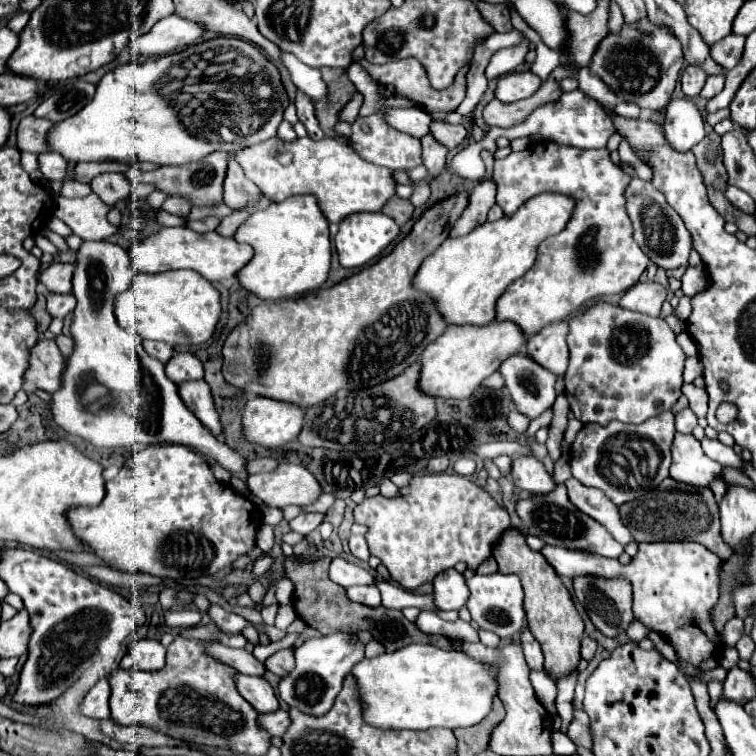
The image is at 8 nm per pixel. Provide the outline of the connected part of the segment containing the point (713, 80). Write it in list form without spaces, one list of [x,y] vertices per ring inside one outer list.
[[[709,76],[705,86],[703,86],[703,90],[701,90],[701,96],[705,100],[713,98],[715,94],[719,94],[723,90],[723,84],[725,84],[725,76]]]

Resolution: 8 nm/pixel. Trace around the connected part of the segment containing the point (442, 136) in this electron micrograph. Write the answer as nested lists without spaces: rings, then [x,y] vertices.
[[[433,122],[431,134],[437,136],[437,140],[445,144],[449,150],[459,146],[467,138],[467,130],[463,124],[449,124],[449,122]]]

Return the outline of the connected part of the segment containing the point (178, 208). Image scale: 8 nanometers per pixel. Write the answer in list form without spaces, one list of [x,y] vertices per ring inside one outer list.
[[[169,196],[165,202],[163,202],[163,210],[165,212],[171,212],[171,214],[177,214],[177,216],[187,216],[191,212],[191,206],[189,200],[185,200],[185,196]]]

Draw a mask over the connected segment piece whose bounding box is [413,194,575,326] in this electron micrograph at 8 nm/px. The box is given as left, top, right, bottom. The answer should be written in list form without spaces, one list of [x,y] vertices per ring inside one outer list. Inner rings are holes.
[[[539,194],[525,202],[517,214],[503,216],[497,222],[485,222],[473,232],[447,238],[431,256],[419,266],[413,286],[425,292],[443,320],[451,326],[485,326],[495,316],[495,302],[505,288],[521,278],[535,262],[537,246],[557,232],[561,232],[573,212],[573,200],[563,194]]]

